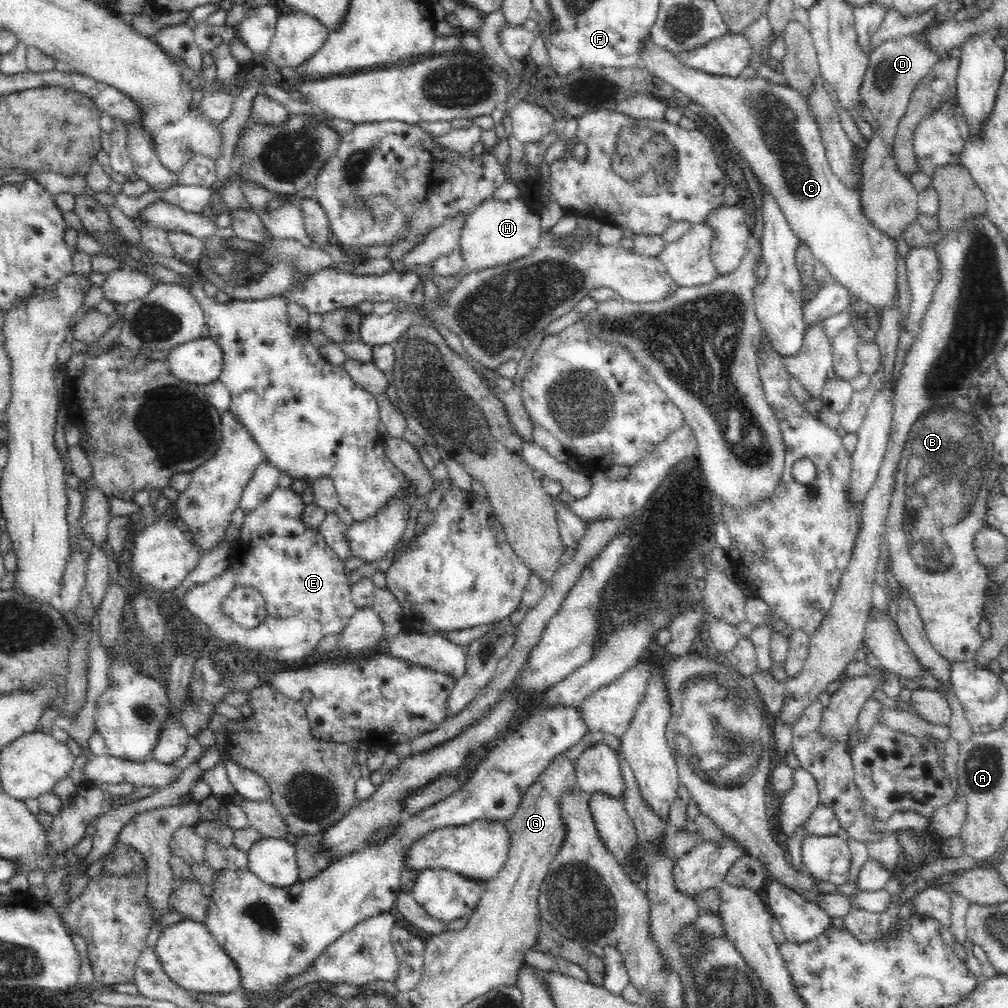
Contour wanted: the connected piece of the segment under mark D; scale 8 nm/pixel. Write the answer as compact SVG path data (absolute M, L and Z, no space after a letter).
M916 33L915 35L894 37L882 42L869 55L870 62L864 72L859 90L860 98L868 106L874 119L878 121L876 130L864 150L861 164L862 188L860 200L862 211L867 220L882 231L882 234L894 239L899 238L908 225L918 218L918 192L910 179L900 172L893 155L893 142L898 121L907 109L909 98L916 85L926 77L932 68L941 61L930 45Z

